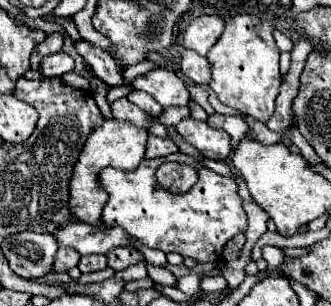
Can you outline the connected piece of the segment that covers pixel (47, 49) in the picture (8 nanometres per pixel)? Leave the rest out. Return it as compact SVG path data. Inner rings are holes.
M47 35L47 39L35 47L37 51L35 51L35 55L31 57L31 69L39 71L41 59L47 57L47 55L53 55L53 53L57 53L57 51L61 51L61 47L63 47L63 37L61 37L61 35Z

